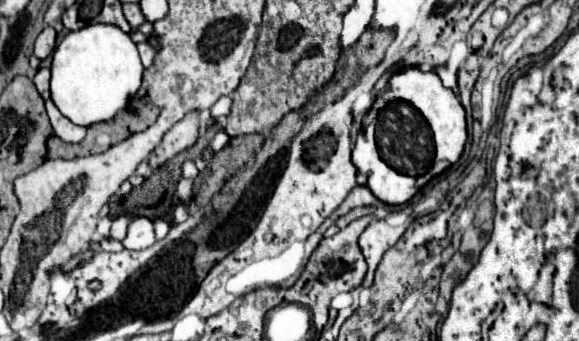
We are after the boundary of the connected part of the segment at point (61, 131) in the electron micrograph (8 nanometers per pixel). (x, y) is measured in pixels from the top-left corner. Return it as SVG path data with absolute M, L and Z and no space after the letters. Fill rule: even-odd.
M53 100L45 102L47 106L47 114L49 114L49 120L51 120L51 126L53 126L53 132L55 136L58 136L63 142L69 142L69 144L75 144L75 142L81 142L85 138L85 126L77 126L73 124L69 118L65 118L57 106L53 104Z

